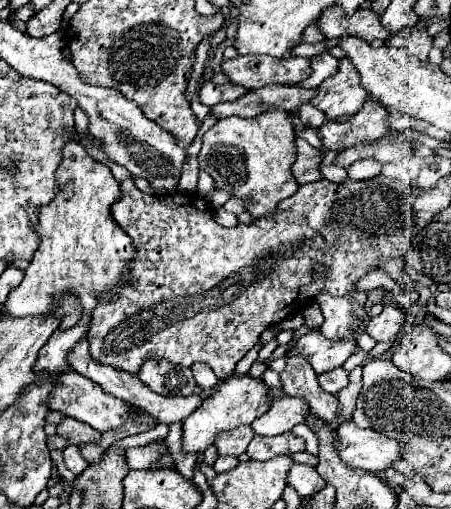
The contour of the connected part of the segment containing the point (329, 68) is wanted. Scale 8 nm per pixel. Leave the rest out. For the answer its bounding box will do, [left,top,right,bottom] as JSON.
[300,52,338,88]

